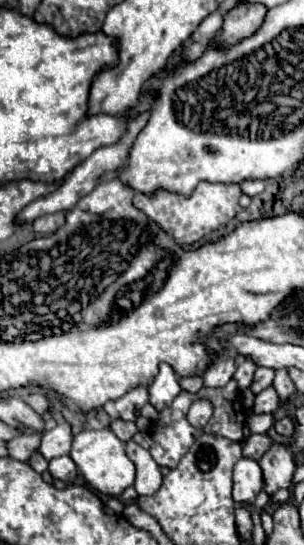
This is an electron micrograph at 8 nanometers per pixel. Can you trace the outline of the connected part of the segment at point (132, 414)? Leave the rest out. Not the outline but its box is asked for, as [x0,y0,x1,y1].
[104,386,148,422]

